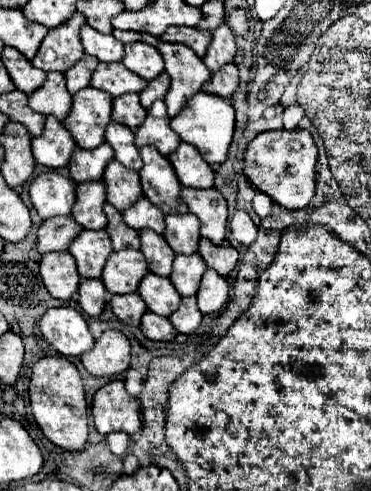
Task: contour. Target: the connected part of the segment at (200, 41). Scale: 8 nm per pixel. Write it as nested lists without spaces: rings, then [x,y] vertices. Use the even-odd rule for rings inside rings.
[[[169,27],[161,35],[161,39],[169,41],[169,43],[183,43],[189,49],[193,49],[199,57],[203,57],[211,43],[211,33],[195,29],[195,27]]]

